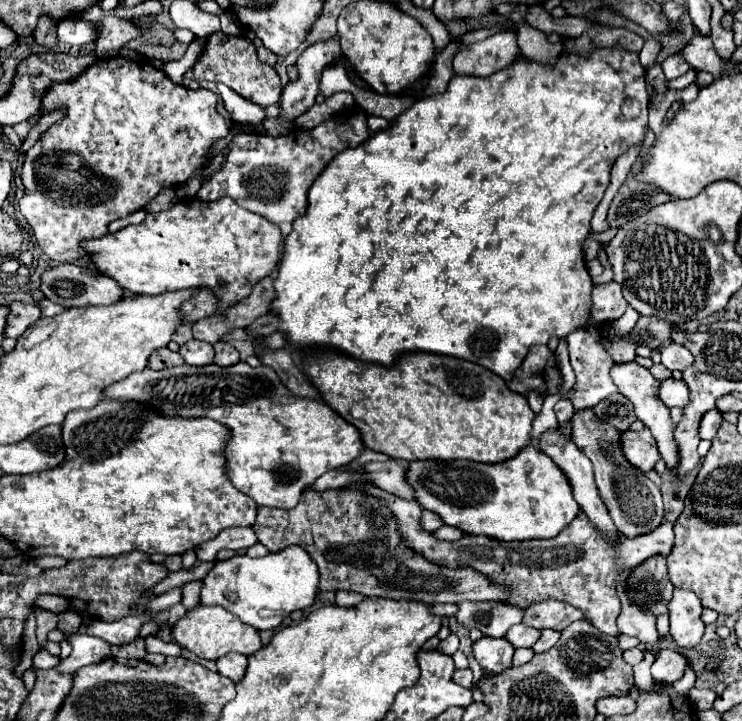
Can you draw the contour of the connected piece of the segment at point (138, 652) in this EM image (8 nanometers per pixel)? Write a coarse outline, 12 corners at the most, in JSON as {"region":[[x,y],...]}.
{"region":[[144,638],[132,644],[112,646],[112,656],[142,660],[146,656]]}

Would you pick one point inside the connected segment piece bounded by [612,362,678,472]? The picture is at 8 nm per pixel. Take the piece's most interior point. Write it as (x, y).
(634, 381)

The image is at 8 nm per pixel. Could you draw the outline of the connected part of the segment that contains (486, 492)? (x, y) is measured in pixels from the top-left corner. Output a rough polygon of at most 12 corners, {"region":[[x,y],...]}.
{"region":[[532,444],[414,460],[416,502],[464,534],[554,538],[580,512]]}

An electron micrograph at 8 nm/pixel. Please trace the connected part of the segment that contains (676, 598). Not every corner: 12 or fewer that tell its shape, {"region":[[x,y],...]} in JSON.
{"region":[[674,588],[670,636],[680,648],[702,640],[702,602]]}

